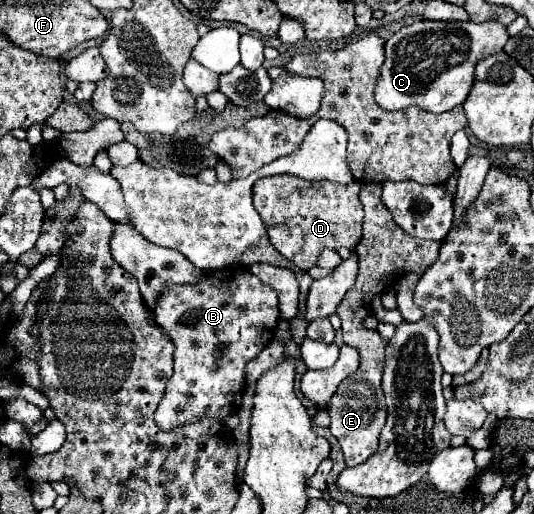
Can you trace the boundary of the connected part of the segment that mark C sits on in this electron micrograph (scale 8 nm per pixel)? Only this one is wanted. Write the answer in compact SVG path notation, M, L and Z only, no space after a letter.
M415 21L403 29L399 29L385 45L385 63L381 67L381 77L377 81L375 101L381 103L383 109L397 111L407 105L417 105L431 113L443 113L449 111L465 101L469 95L469 89L473 85L473 71L475 65L485 59L487 55L493 55L501 51L507 43L509 35L505 27L497 21L485 21L485 23L473 23L473 21Z

